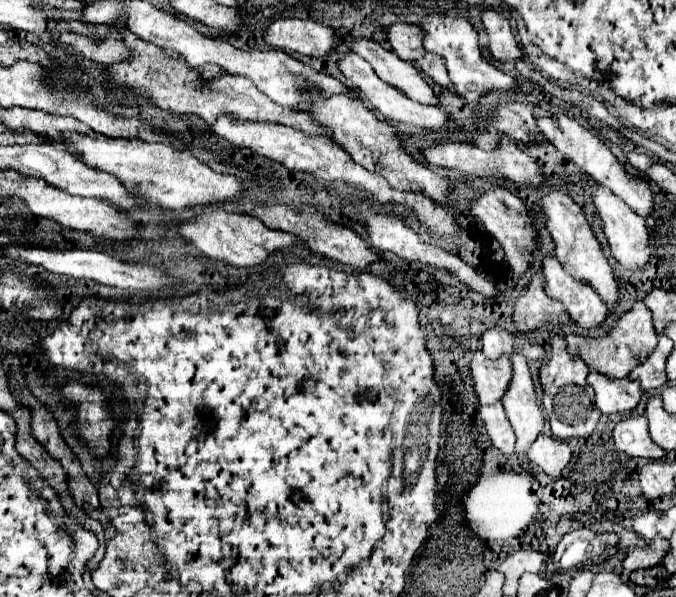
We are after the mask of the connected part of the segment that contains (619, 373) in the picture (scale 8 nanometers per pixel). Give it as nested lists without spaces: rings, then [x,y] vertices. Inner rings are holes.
[[[641,299],[633,303],[633,307],[625,313],[619,313],[613,329],[603,337],[583,337],[583,335],[565,335],[569,351],[577,353],[589,367],[609,375],[609,377],[627,377],[631,369],[635,369],[657,345],[657,333],[651,323],[651,311],[645,307]]]

